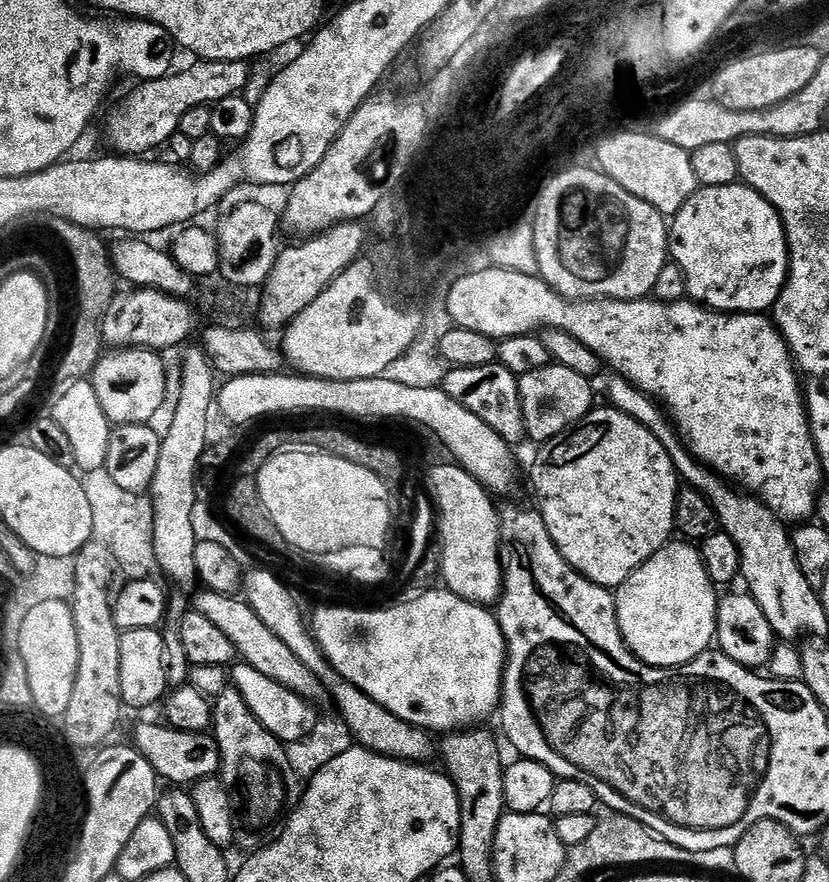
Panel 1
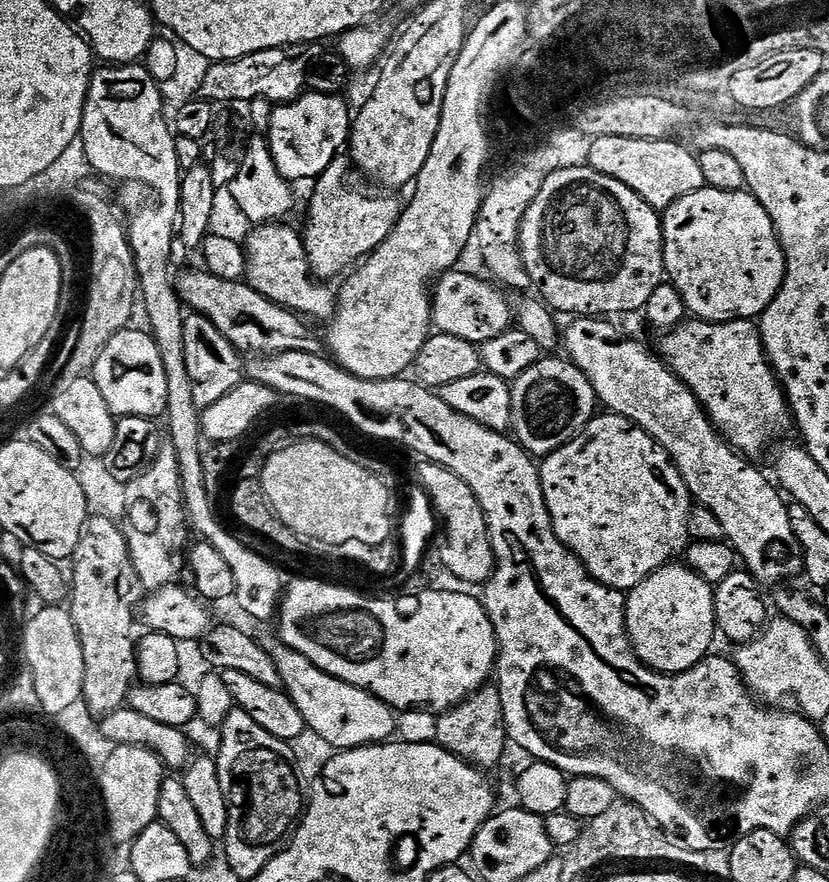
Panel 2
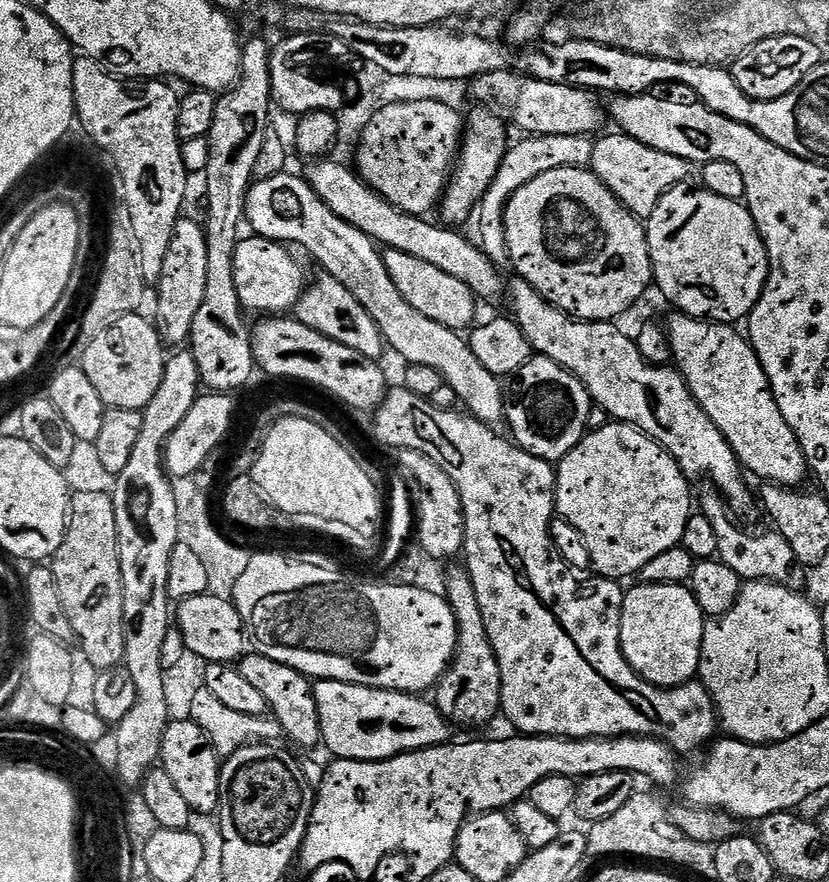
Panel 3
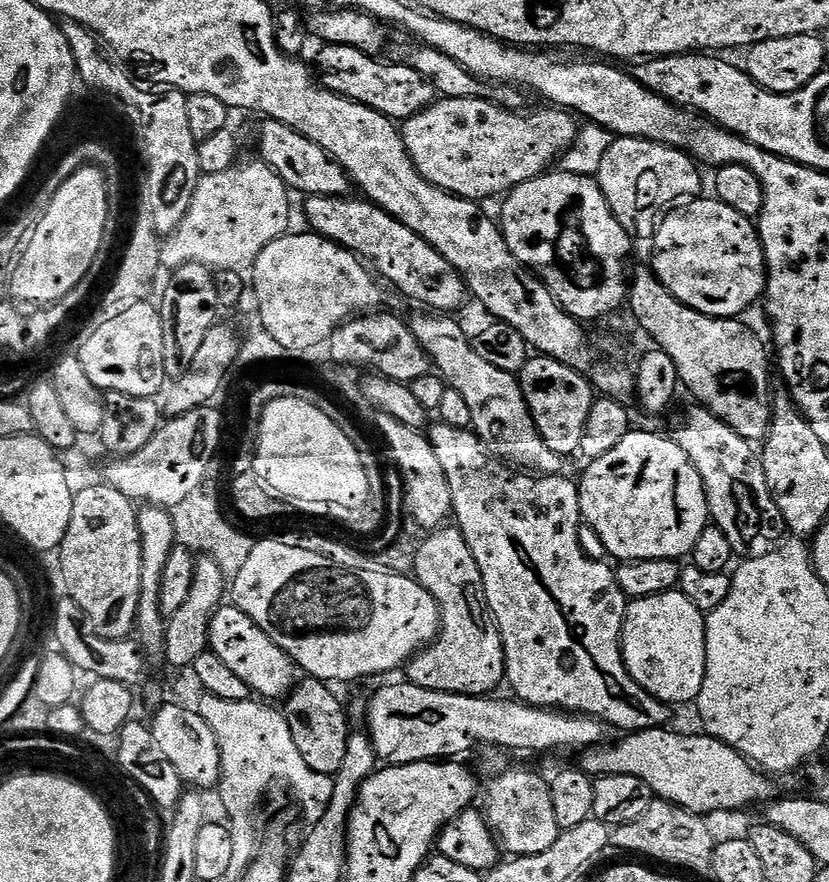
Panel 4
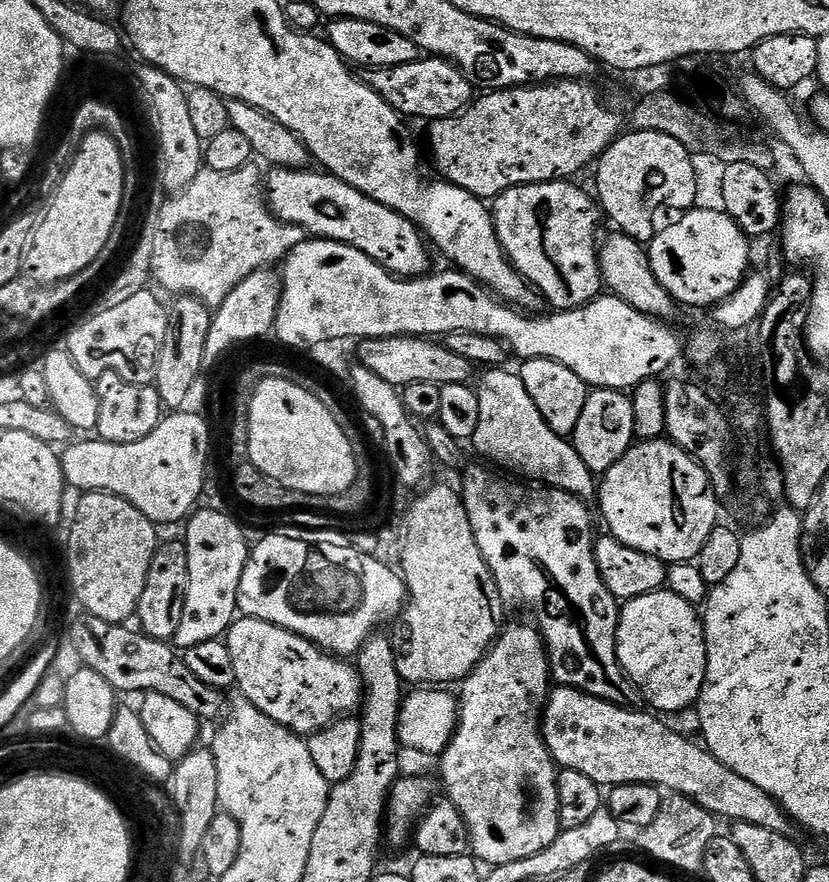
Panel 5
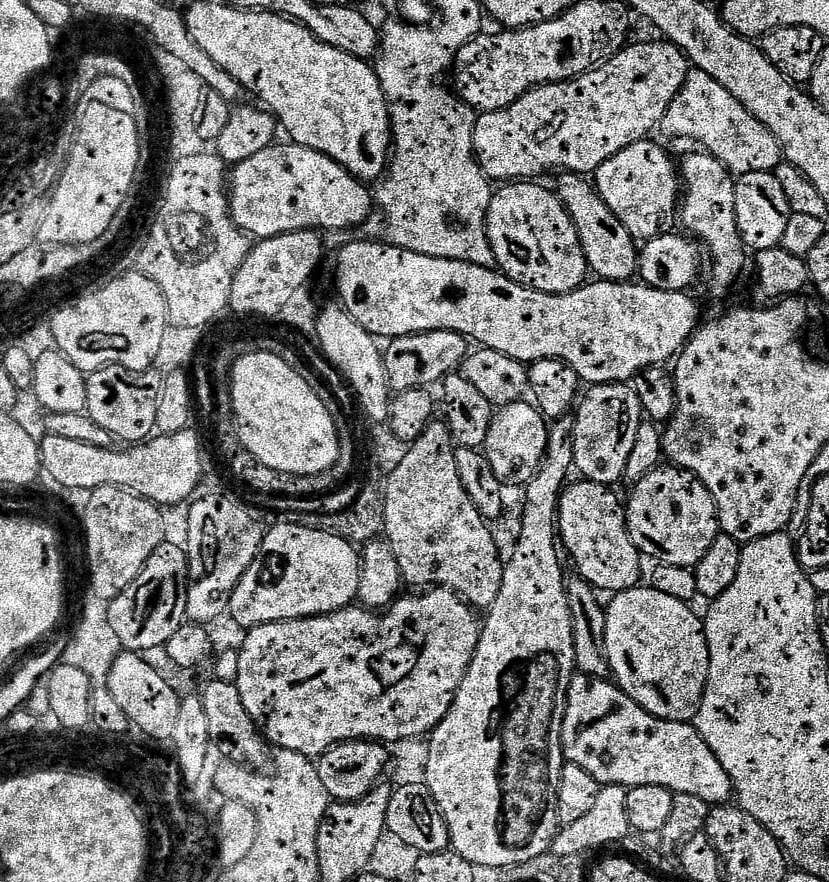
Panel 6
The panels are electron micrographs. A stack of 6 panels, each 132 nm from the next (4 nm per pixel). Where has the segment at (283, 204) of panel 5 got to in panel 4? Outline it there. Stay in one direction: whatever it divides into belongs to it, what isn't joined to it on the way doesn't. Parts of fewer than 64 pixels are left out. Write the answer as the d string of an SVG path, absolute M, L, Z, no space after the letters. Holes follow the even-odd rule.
M308 196L304 204L304 212L308 215L307 227L341 248L355 252L381 277L384 275L402 295L425 304L428 307L425 309L436 314L452 314L455 308L463 306L466 297L464 280L454 266L450 266L450 262L446 262L446 258L434 250L434 246L430 246L421 236L414 234L414 230L395 220L377 204L364 198L348 199L344 196Z

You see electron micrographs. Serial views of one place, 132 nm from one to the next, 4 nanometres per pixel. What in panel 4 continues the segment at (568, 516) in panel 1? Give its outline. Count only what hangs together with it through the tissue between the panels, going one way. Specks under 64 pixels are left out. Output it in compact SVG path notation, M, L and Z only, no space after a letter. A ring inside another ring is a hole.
M629 430L612 450L587 461L584 477L579 477L580 515L583 523L592 527L600 544L616 562L634 560L675 560L691 553L694 542L704 528L709 527L706 490L698 470L686 458L682 446L675 439L659 436L656 432Z

